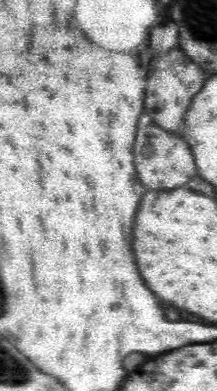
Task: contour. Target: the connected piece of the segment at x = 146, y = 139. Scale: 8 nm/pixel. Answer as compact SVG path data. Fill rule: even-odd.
M153 122L138 129L134 143L134 165L139 181L146 189L182 188L197 175L194 156L189 145L183 140L181 132L166 132Z

